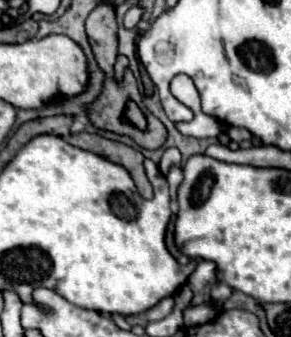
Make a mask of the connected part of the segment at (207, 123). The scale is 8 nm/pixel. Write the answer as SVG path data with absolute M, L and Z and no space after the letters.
M196 112L194 120L190 122L176 122L174 124L184 136L194 136L194 138L212 138L220 134L220 124L216 118L206 116L204 112Z

